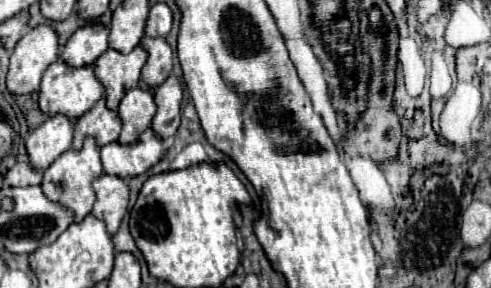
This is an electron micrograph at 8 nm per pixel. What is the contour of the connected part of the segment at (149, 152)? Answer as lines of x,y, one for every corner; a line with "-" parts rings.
152,128
140,134
140,138
134,144
120,144
110,142
100,148
102,166
104,172
126,178
126,176
138,176
144,174
148,168
164,160
166,148
164,140
156,136

